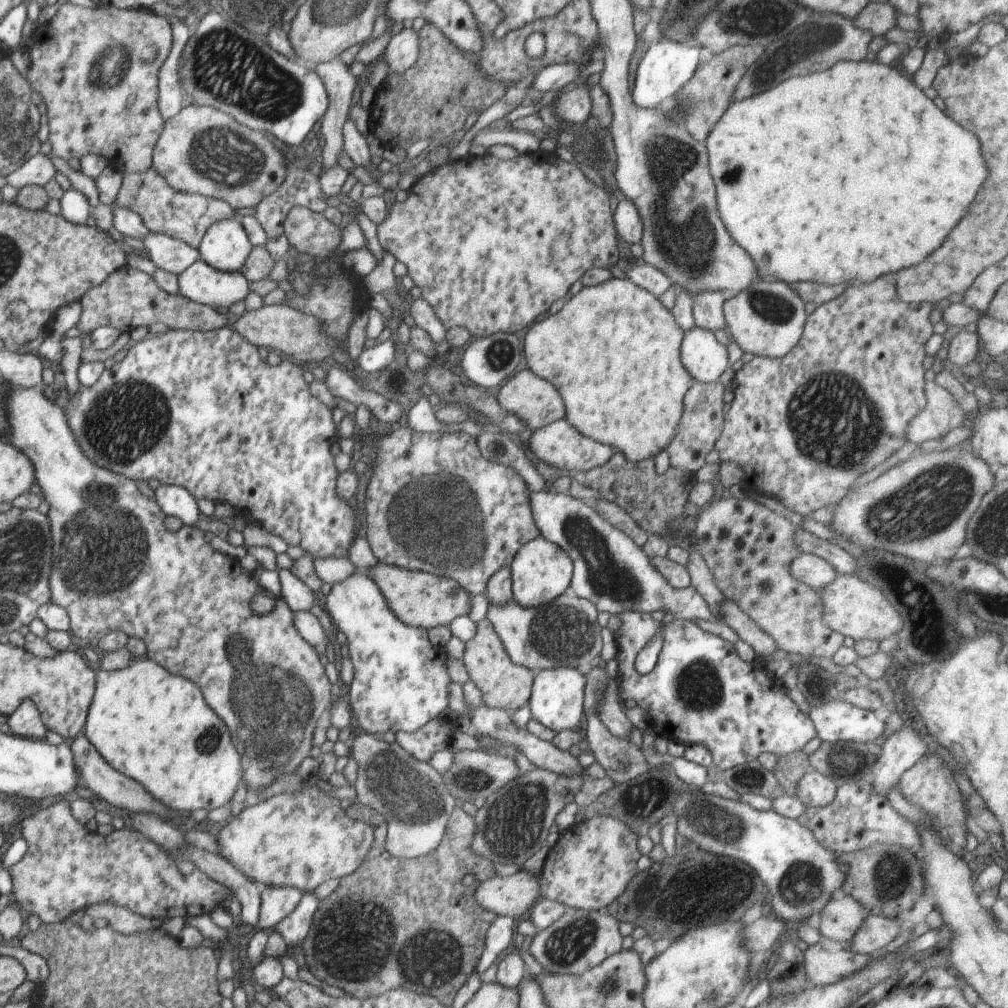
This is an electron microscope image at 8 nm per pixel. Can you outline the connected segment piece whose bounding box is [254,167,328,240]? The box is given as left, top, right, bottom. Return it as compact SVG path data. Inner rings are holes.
M291 168L284 178L284 182L276 192L265 196L256 206L255 218L267 234L268 240L283 234L283 222L294 207L306 207L315 213L323 213L328 207L327 195L321 189L318 175L313 175L306 168Z

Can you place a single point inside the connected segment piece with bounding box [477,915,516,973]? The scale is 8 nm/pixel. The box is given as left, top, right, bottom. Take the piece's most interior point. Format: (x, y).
(499, 935)

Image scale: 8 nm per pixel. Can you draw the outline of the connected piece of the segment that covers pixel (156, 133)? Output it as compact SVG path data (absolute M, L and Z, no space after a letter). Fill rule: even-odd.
M65 1L54 10L54 15L51 16L50 20L35 30L33 41L28 47L30 64L27 71L32 88L42 96L43 102L46 104L49 124L47 142L50 142L50 146L52 146L52 154L64 158L64 160L70 160L70 158L80 160L82 156L97 154L100 157L106 157L110 166L115 167L122 174L134 171L144 172L153 164L153 146L160 136L164 124L157 100L159 99L159 70L172 48L172 27L170 27L169 20L154 13L151 9L118 9L106 1L101 1L95 9Z

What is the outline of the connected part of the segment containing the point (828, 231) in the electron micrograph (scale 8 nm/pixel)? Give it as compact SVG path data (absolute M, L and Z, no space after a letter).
M841 60L836 62L830 70L824 70L824 72L816 72L816 74L808 74L808 76L798 76L798 78L790 78L762 94L756 94L742 100L741 102L736 102L729 106L724 114L718 119L718 122L713 126L713 129L709 132L706 138L705 144L707 145L707 159L709 164L709 171L712 175L715 184L715 195L717 202L717 212L727 228L730 236L739 244L751 257L755 263L755 267L759 271L759 278L775 278L776 280L781 280L784 282L797 281L810 281L811 283L818 283L821 285L839 285L839 284L851 284L852 280L861 280L862 283L873 283L876 280L890 279L893 274L896 274L902 269L907 269L916 265L926 257L930 257L932 253L935 253L936 249L944 244L944 239L948 238L948 234L952 233L955 228L959 225L961 220L972 208L975 200L977 199L977 194L979 190L983 188L983 183L989 177L989 170L987 169L987 164L985 163L985 158L983 157L983 150L981 149L981 142L979 138L972 134L970 131L962 128L954 122L946 112L940 110L933 100L928 98L924 91L922 91L908 76L903 76L903 74L896 70L892 64L886 65L883 63L877 63L872 60L855 61L845 61Z

